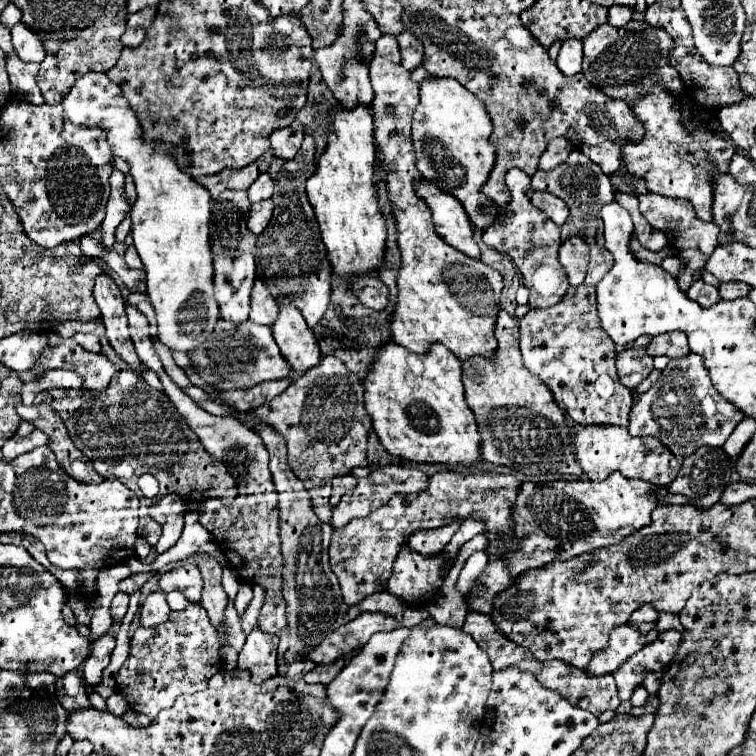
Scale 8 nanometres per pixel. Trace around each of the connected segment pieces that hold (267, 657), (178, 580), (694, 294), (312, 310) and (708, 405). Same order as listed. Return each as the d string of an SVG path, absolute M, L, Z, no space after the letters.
M255 628L239 654L239 670L249 670L251 680L261 684L273 676L277 676L277 636L263 634Z
M185 564L177 570L171 570L161 576L161 590L163 592L181 592L185 598L193 604L201 602L201 590L203 590L203 578L195 564Z
M699 280L697 284L693 284L693 288L689 288L687 296L689 296L693 302L697 302L699 306L703 306L703 308L711 308L713 304L721 302L719 290L717 290L715 286L705 284L703 280Z
M305 134L303 148L295 156L295 160L273 158L269 176L273 176L275 182L275 212L273 220L255 244L257 278L267 286L267 290L279 304L293 304L295 308L299 308L309 328L313 328L325 314L331 294L331 268L327 262L327 252L321 242L319 224L315 220L311 204L307 202L305 192L305 180L313 176L315 170L315 140L311 134Z
M691 352L687 358L671 360L661 378L645 394L635 398L629 418L629 434L653 436L677 458L685 458L701 446L721 448L741 420L741 412L727 400L721 400L721 394L713 388L701 356Z

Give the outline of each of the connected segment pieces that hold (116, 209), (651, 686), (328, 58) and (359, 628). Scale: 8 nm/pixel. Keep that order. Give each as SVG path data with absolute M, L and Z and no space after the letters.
M113 170L111 174L111 196L107 202L107 216L101 224L101 232L103 232L103 244L107 248L111 248L115 244L115 230L117 226L123 222L123 218L131 212L131 204L125 198L125 190L123 190L123 172Z
M647 672L645 674L646 679L643 681L643 685L650 695L656 695L661 682L662 682L662 672Z
M369 16L369 32L363 30L363 26L357 26L357 22L353 22L355 26L345 26L343 34L335 40L335 44L315 50L315 62L321 68L323 80L325 84L333 90L335 98L339 100L339 104L343 108L357 108L357 106L369 106L373 100L373 88L369 84L369 66L361 60L357 60L357 32L365 32L369 36L369 40L377 40L381 36L373 16Z
M363 612L355 620L345 624L345 628L339 628L337 632L333 632L333 636L327 636L325 644L321 644L321 648L317 648L317 652L313 652L313 662L331 664L341 656L355 654L357 650L363 648L363 644L367 644L367 640L373 634L391 632L397 626L399 626L399 622L387 614Z

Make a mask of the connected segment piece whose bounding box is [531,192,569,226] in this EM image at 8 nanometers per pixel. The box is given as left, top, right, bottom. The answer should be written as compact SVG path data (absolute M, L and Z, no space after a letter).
M533 192L531 202L533 202L539 210L543 210L543 212L545 212L555 224L559 224L559 226L563 226L563 222L565 222L567 216L569 216L567 204L565 204L561 198L549 194L549 192Z

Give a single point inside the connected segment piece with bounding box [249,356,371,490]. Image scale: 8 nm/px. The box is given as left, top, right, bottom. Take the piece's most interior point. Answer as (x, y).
(323, 419)

